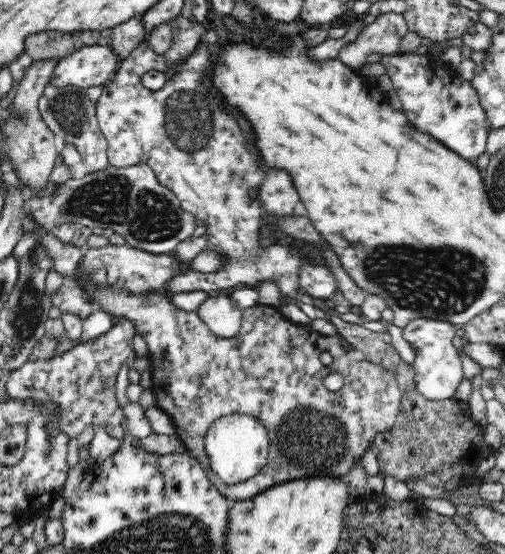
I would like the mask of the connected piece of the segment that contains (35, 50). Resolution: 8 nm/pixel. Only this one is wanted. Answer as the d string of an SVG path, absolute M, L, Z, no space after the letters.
M43 30L25 37L26 55L33 60L45 58L62 58L76 50L76 43L69 32Z

